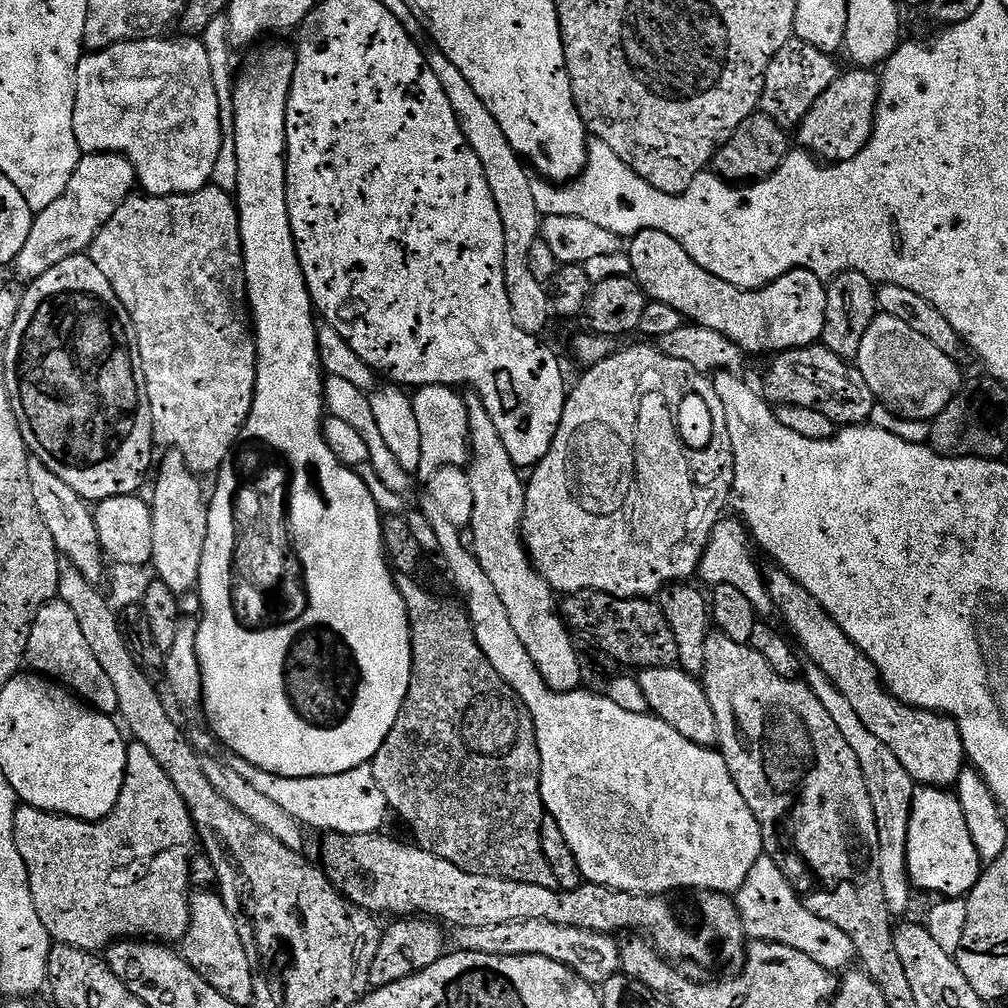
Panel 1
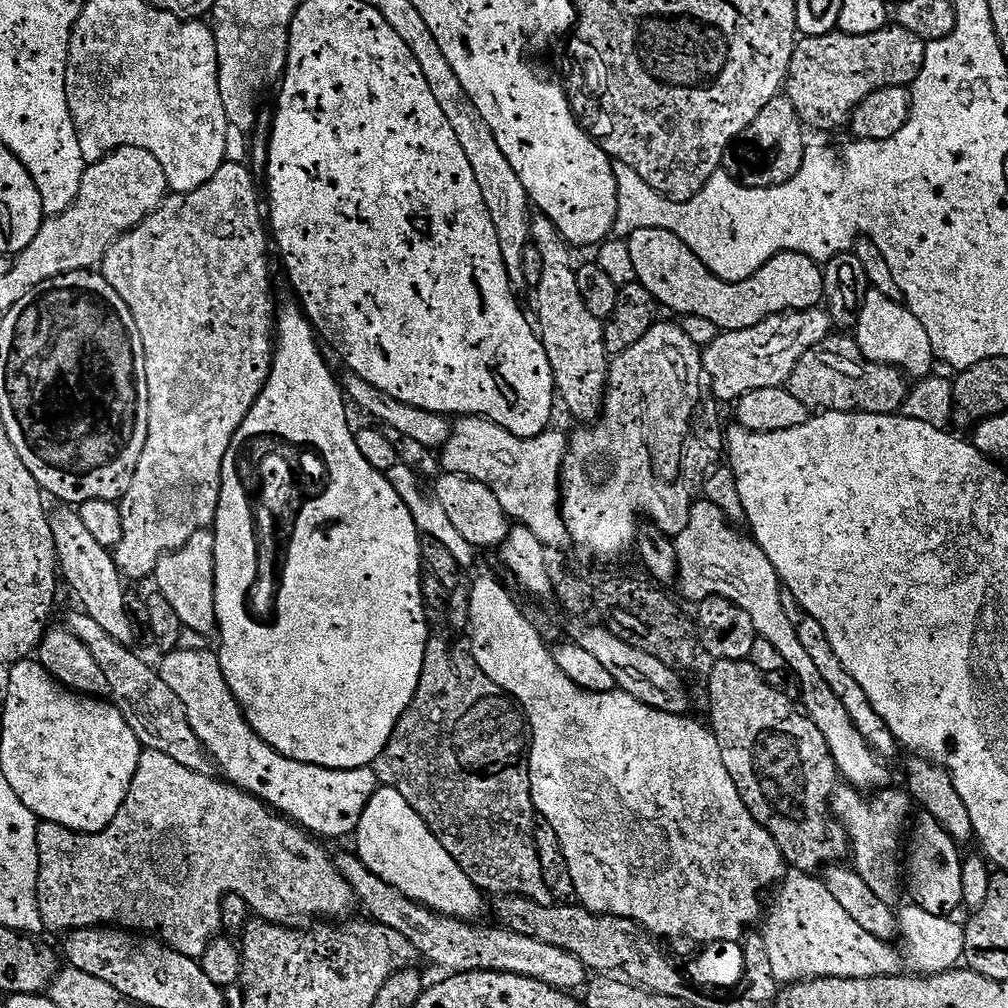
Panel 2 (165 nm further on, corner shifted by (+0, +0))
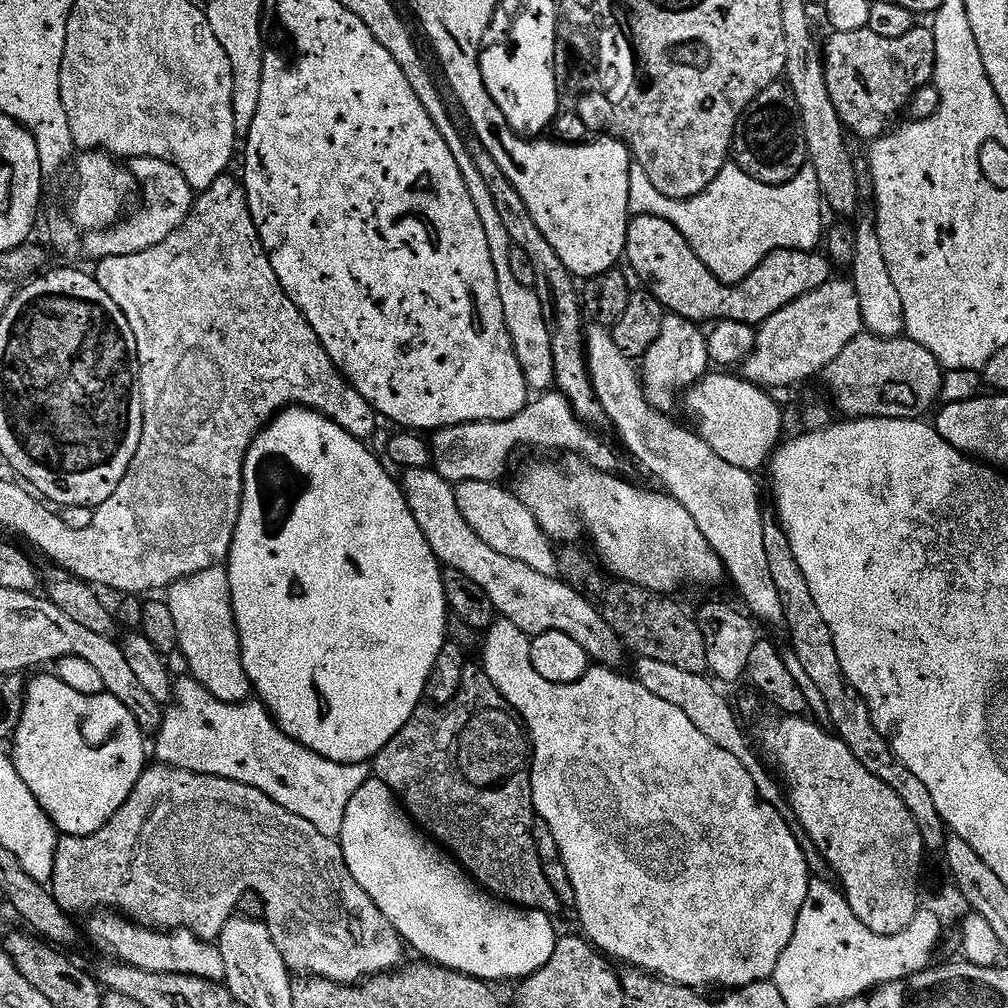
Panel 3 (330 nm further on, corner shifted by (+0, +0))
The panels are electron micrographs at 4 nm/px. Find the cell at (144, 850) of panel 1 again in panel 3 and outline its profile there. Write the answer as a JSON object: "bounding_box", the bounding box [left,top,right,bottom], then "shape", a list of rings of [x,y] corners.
{"bounding_box":[50,762,406,984],"shape":[[[159,762],[153,763],[153,765],[153,768],[152,765],[145,767],[130,798],[120,807],[118,814],[114,814],[114,818],[106,827],[98,830],[92,836],[79,838],[64,836],[57,843],[50,891],[56,900],[56,905],[63,912],[96,914],[101,910],[111,910],[113,913],[127,918],[131,923],[139,924],[141,928],[170,932],[183,930],[192,932],[200,940],[216,942],[219,941],[226,922],[233,919],[232,899],[242,895],[243,892],[257,892],[261,902],[264,903],[263,923],[268,925],[270,934],[274,938],[274,946],[278,946],[286,966],[293,973],[303,974],[308,978],[321,976],[323,980],[332,980],[335,984],[358,984],[367,980],[369,976],[378,976],[381,972],[393,971],[405,963],[406,945],[400,939],[398,930],[394,930],[394,926],[388,921],[386,914],[382,914],[382,910],[378,910],[378,906],[368,897],[366,890],[362,890],[362,886],[358,886],[358,882],[354,882],[354,878],[344,861],[344,852],[333,837],[322,834],[304,818],[290,814],[288,810],[278,806],[269,796],[245,784],[222,780],[217,776],[199,776],[193,772],[178,772],[176,769],[169,768]]]}

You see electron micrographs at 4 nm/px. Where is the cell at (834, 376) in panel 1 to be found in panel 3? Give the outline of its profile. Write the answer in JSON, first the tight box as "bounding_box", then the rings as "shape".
{"bounding_box":[822,334,945,420],"shape":[[[862,334],[824,368],[822,381],[832,395],[835,411],[845,412],[845,417],[919,420],[937,407],[936,399],[944,388],[944,376],[945,369],[926,346],[918,346],[918,342],[907,338],[884,340],[880,336]]]}

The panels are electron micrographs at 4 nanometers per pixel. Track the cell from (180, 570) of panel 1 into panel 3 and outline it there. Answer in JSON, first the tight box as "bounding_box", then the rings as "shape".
{"bounding_box":[166,566,253,704],"shape":[[[224,566],[207,568],[190,578],[180,580],[166,592],[166,603],[171,616],[174,617],[174,626],[178,629],[179,655],[184,655],[188,663],[191,679],[197,680],[214,698],[227,704],[245,703],[253,695],[252,684],[248,680],[246,670],[242,666],[240,653],[240,635],[234,618],[234,606],[230,594],[230,578],[228,569]]]}

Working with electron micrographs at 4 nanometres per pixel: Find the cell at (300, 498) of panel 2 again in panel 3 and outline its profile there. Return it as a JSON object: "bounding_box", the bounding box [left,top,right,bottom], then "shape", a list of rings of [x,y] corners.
{"bounding_box":[226,408,450,764],"shape":[[[285,408],[257,436],[244,459],[242,510],[226,561],[234,618],[240,635],[242,666],[252,684],[253,693],[290,739],[339,764],[371,761],[395,738],[398,730],[406,726],[425,699],[432,667],[449,639],[447,624],[450,613],[444,593],[442,565],[434,550],[430,550],[430,542],[426,542],[422,530],[418,530],[418,522],[414,522],[414,514],[410,514],[410,506],[397,477],[395,480],[380,465],[379,458],[368,447],[365,441],[356,440],[347,430],[339,428],[332,420],[327,420],[311,408]]]}

